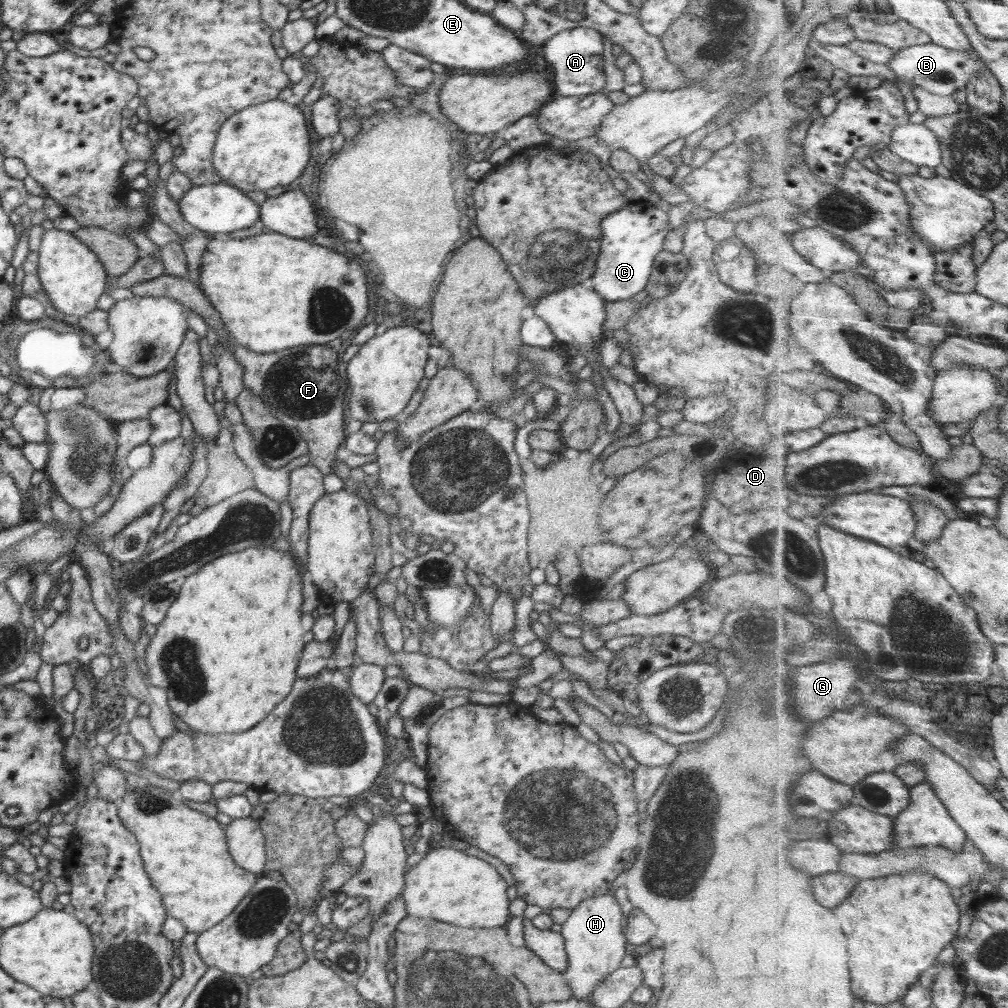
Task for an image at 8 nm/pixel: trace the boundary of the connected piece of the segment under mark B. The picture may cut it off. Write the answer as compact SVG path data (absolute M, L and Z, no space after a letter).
M934 42L901 48L888 65L904 81L942 96L952 96L960 90L966 90L973 78L979 77L984 71L992 71L985 58L974 48L960 52Z

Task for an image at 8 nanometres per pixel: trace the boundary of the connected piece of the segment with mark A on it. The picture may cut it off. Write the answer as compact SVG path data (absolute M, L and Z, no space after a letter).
M572 28L563 30L549 38L542 47L545 59L554 73L553 86L556 94L565 97L586 96L598 93L606 86L604 74L603 35L592 28Z

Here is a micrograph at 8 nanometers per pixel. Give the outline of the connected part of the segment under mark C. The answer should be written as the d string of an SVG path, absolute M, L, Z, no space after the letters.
M647 201L630 202L629 208L604 216L600 229L600 254L596 259L594 275L588 279L588 285L606 301L629 300L645 290L654 259L658 252L664 250L664 240L672 230L668 212L663 212L661 208L656 208Z

